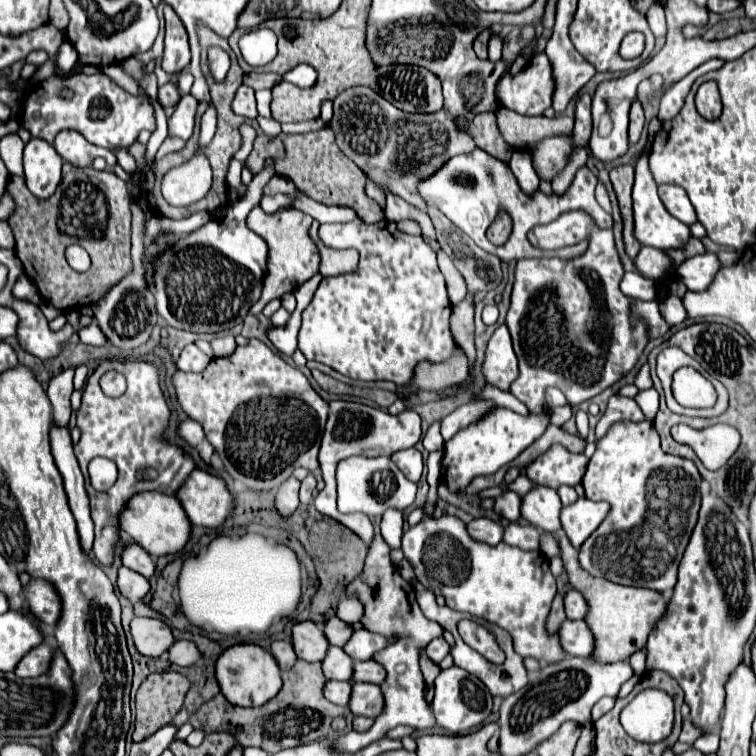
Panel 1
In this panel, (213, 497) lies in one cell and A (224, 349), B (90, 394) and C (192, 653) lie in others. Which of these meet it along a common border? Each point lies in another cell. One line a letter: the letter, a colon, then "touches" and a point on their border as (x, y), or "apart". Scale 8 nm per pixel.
A: apart
B: touches (184, 479)
C: apart

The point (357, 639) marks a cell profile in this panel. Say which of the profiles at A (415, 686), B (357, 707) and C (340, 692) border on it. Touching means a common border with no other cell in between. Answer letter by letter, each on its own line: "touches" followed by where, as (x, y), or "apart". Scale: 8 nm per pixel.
A: touches (382, 638)
B: apart
C: apart

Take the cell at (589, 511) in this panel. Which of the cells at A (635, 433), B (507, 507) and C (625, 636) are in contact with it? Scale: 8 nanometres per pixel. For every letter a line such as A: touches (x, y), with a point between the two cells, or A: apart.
A: touches (603, 518)
B: apart
C: touches (569, 541)

